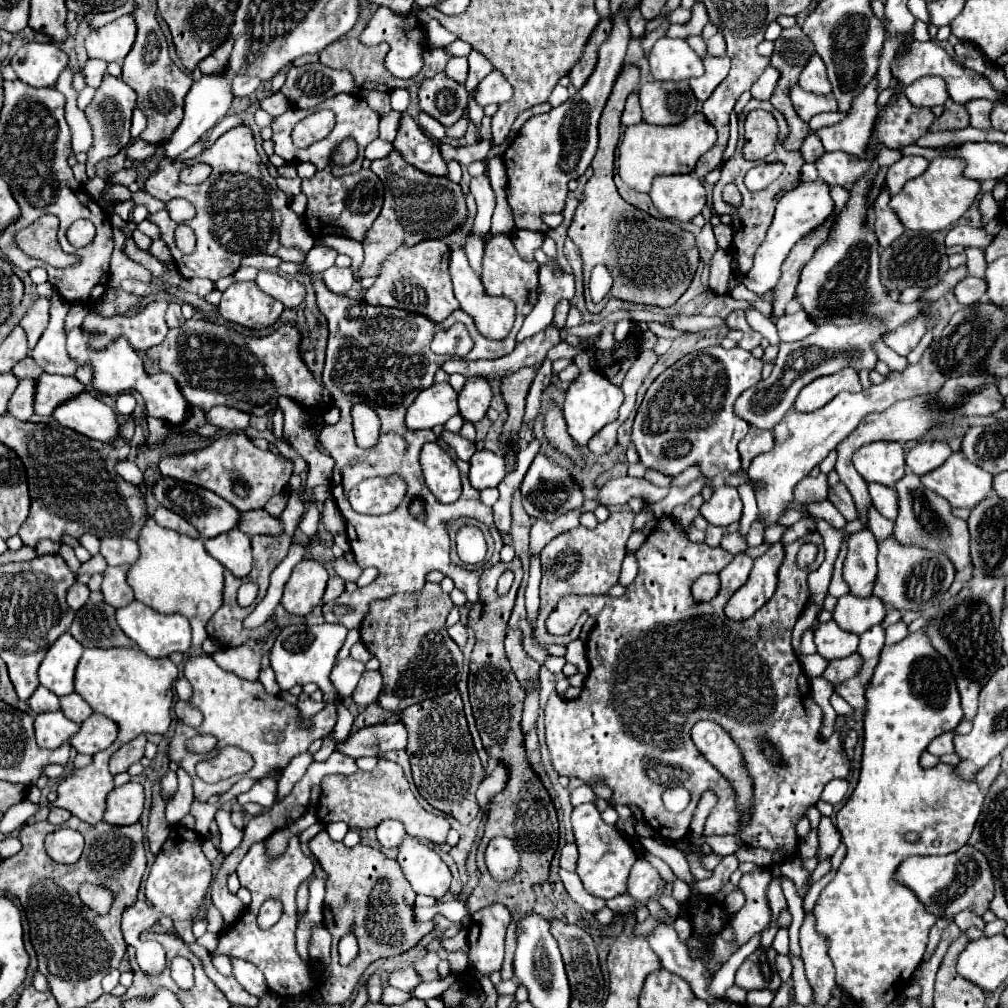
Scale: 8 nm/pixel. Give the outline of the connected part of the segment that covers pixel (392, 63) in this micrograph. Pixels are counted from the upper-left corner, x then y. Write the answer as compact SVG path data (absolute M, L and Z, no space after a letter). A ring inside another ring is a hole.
M377 7L377 11L373 13L369 25L361 33L359 41L363 45L377 45L377 43L387 41L391 49L389 49L385 57L384 64L389 69L389 73L395 75L395 77L399 77L399 79L411 79L411 77L415 77L423 69L423 65L425 65L423 53L429 49L425 27L421 25L421 21L417 17L413 17L413 15L397 15L397 13L389 11L389 7ZM409 27L415 29L415 37L407 37L407 29Z

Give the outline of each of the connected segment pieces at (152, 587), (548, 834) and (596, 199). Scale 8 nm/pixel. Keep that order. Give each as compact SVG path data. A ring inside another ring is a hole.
M147 513L147 521L139 533L139 559L127 571L127 583L135 591L135 599L159 613L181 613L193 629L191 647L201 647L207 639L205 625L221 607L223 571L225 567L207 555L203 541L165 529Z
M515 557L511 563L497 563L493 567L487 567L481 575L479 581L479 601L475 603L473 611L469 613L469 625L475 631L475 649L471 653L469 659L469 701L473 707L473 717L483 741L485 751L495 757L499 763L505 765L509 779L505 789L495 795L493 803L491 803L491 811L489 811L489 821L485 827L485 835L479 844L477 850L477 867L481 871L481 879L479 885L473 889L471 897L469 897L469 915L464 920L471 920L471 917L477 909L489 907L493 903L503 903L511 913L511 925L507 929L507 939L505 939L505 963L501 969L501 979L507 981L513 977L513 953L517 947L515 935L517 935L517 923L515 919L519 915L529 915L535 909L535 891L533 885L535 883L543 883L549 879L549 867L551 867L551 859L557 851L559 845L559 821L557 821L557 809L543 785L543 781L539 779L539 775L535 773L535 769L531 767L529 759L527 759L527 751L525 751L525 735L521 729L521 713L523 713L523 699L525 699L525 691L519 683L519 679L515 677L507 655L505 655L505 647L503 647L503 639L505 639L505 627L511 615L511 609L515 605L515 595L521 583L523 571L521 571L521 561L519 557ZM505 571L513 571L515 581L509 589L509 593L499 595L497 593L497 579L501 577L501 573ZM497 835L509 837L515 843L515 849L521 855L521 871L519 875L509 881L509 883L497 883L491 875L485 861L485 851L489 841Z
M625 65L617 75L613 91L607 99L603 115L599 119L599 149L591 163L593 177L583 187L583 199L579 201L573 221L567 229L567 237L579 247L583 257L583 281L585 281L585 301L589 313L599 313L601 305L591 301L589 295L589 275L591 269L601 263L609 269L613 277L613 287L609 297L617 297L633 303L647 303L659 307L671 307L691 285L697 265L699 249L695 235L681 229L671 219L655 219L649 213L629 205L613 183L613 161L615 147L621 135L621 113L625 99L639 85L639 67Z

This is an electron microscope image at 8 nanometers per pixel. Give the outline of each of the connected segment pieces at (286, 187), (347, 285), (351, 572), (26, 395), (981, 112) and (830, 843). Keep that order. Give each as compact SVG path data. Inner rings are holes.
M277 175L275 179L277 179L279 189L281 189L281 191L283 191L288 198L292 198L293 196L301 193L302 179L300 177L288 179L287 177Z
M329 267L327 271L323 271L323 283L327 285L329 291L337 293L337 295L343 295L351 289L353 285L353 273L351 269L341 269L341 267Z
M335 559L335 571L343 579L359 579L359 575L361 575L361 569L349 565L345 559Z
M23 379L19 381L17 391L9 399L7 413L15 419L29 421L33 415L33 393L35 393L35 381L33 379Z
M975 99L971 103L965 105L969 115L971 115L971 127L975 129L989 129L991 123L989 123L989 113L993 109L991 101L985 101L985 99Z
M821 817L821 823L819 823L819 853L817 853L819 861L831 857L839 845L841 845L839 829L833 825L833 821L829 817Z

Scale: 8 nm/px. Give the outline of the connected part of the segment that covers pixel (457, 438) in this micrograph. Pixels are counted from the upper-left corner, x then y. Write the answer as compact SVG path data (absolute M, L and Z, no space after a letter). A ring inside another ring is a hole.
M443 433L441 435L443 439L447 439L449 441L449 445L453 445L455 447L455 451L457 451L457 455L459 455L459 459L463 459L463 461L469 461L469 457L473 455L473 445L469 443L469 441L465 441L461 435L455 435L455 433Z

